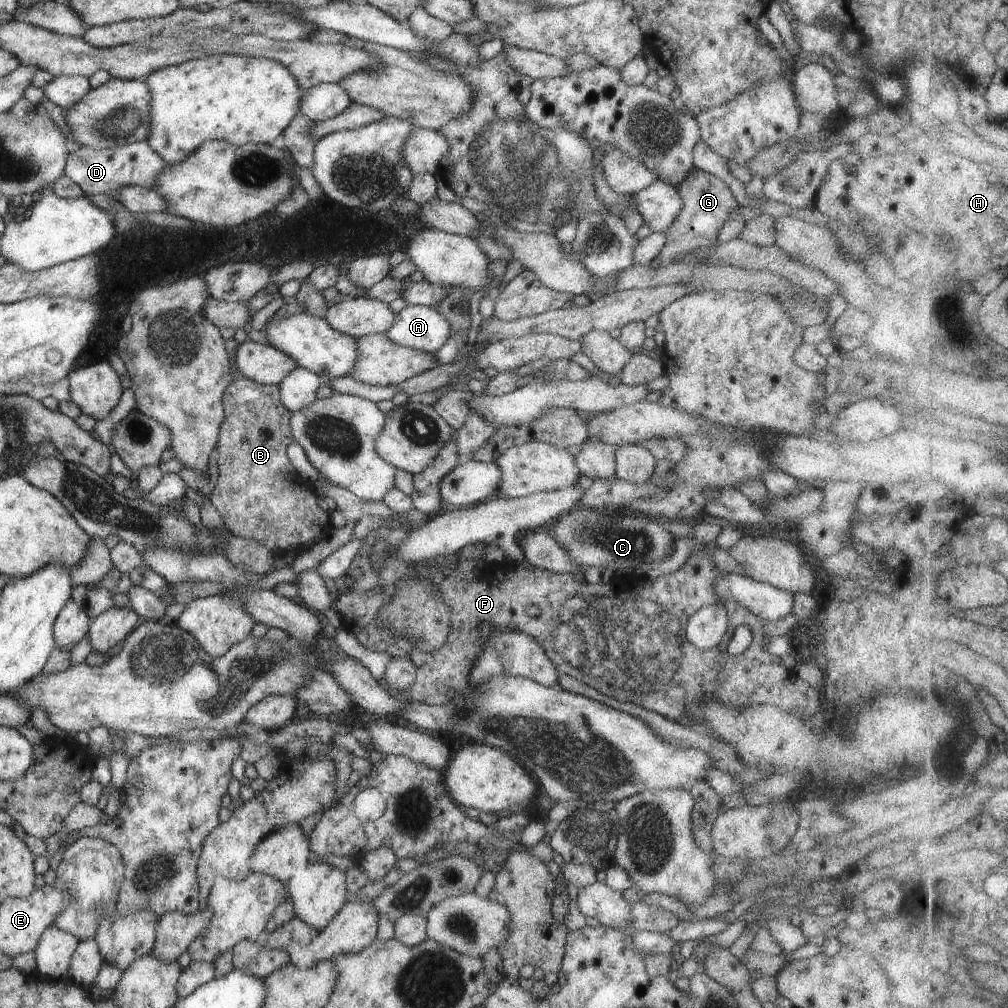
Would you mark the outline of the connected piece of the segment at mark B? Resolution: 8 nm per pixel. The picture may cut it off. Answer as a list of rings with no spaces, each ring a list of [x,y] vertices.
[[[238,376],[233,382],[226,388],[223,397],[224,406],[224,419],[222,420],[222,425],[220,426],[220,431],[218,432],[218,443],[217,450],[220,453],[218,456],[218,470],[219,478],[218,484],[208,495],[211,504],[216,508],[218,514],[222,516],[225,526],[232,532],[235,537],[246,537],[252,540],[256,540],[259,544],[262,544],[265,548],[268,548],[270,552],[278,554],[279,552],[295,551],[298,554],[300,551],[306,551],[311,548],[314,544],[321,543],[325,541],[325,538],[330,535],[333,530],[330,526],[331,518],[329,512],[324,512],[320,506],[317,504],[317,496],[313,491],[312,483],[308,479],[304,479],[304,476],[300,475],[300,472],[296,471],[296,468],[292,467],[290,463],[290,456],[288,455],[288,449],[290,445],[294,442],[292,437],[292,426],[290,425],[290,420],[292,420],[293,413],[288,411],[284,404],[281,402],[280,386],[279,385],[262,385],[248,378]]]

